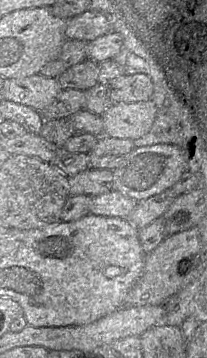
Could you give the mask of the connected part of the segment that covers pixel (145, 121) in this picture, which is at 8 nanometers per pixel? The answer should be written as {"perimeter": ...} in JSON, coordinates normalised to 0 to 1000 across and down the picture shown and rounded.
{"perimeter":[[[734,279],[546,288],[493,321],[498,377],[638,394],[696,380],[754,330]]]}

